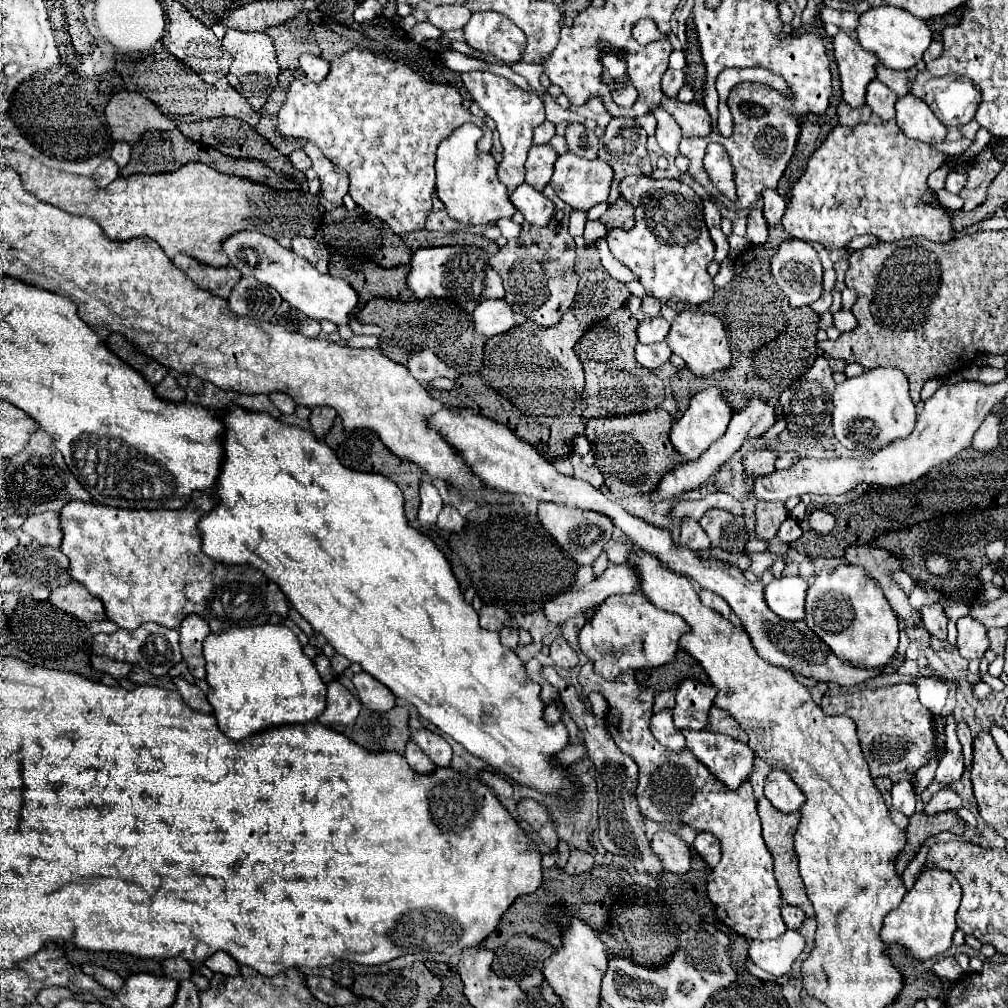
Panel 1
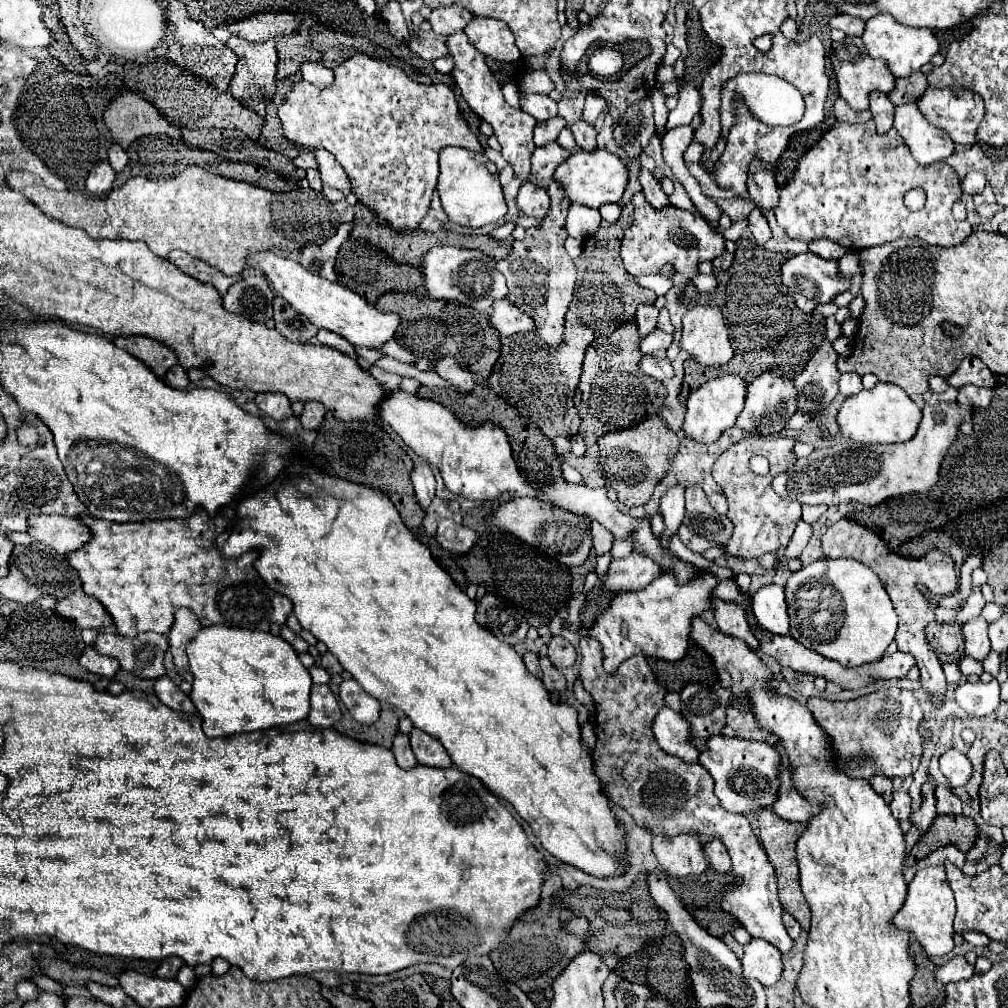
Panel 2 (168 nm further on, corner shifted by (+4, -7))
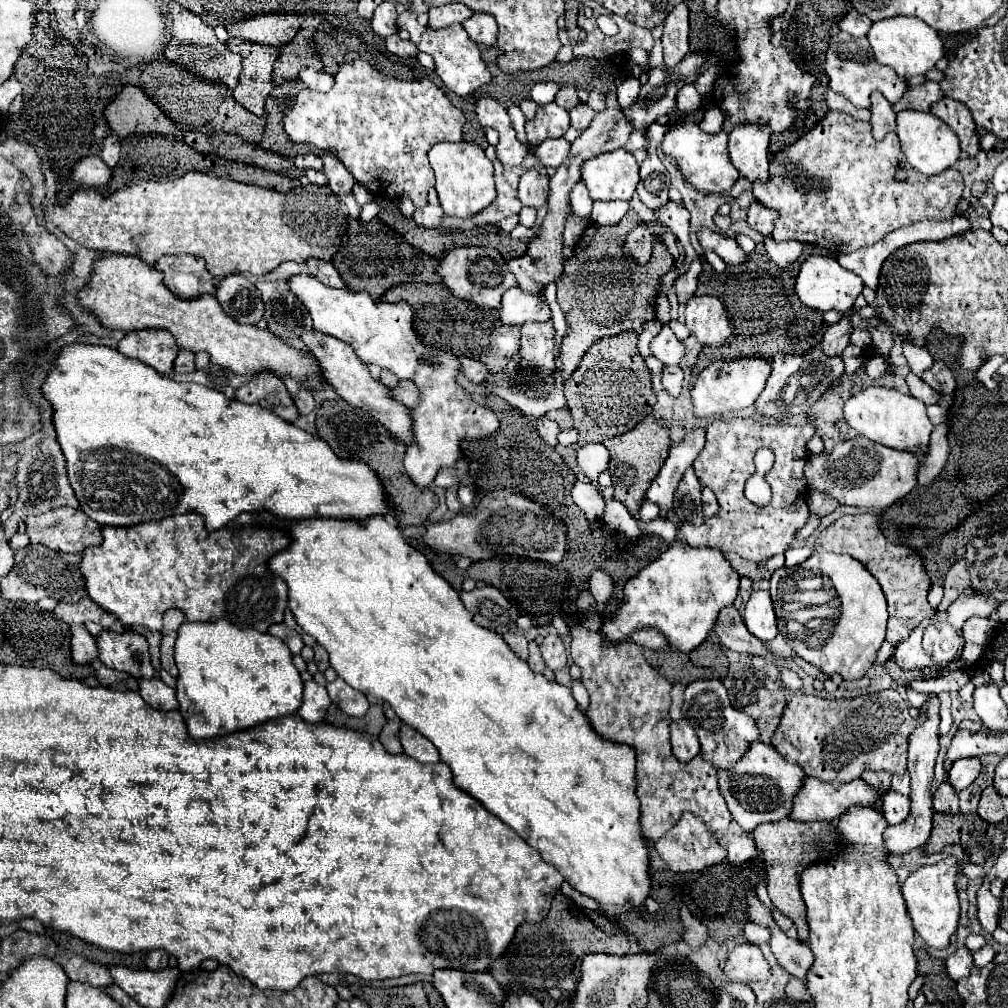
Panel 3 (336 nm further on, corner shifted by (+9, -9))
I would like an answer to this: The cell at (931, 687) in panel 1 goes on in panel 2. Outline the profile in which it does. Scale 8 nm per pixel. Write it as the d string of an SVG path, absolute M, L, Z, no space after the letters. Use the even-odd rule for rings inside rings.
M993 679L989 683L981 683L981 681L979 683L963 683L957 687L955 697L957 697L959 705L975 717L991 715L1001 703L997 679Z

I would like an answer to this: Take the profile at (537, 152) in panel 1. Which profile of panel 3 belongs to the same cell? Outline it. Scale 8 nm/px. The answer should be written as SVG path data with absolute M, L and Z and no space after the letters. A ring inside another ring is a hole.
M562 137L558 139L546 139L534 149L534 157L542 167L558 167L562 165L562 159L566 159L570 149L570 143Z

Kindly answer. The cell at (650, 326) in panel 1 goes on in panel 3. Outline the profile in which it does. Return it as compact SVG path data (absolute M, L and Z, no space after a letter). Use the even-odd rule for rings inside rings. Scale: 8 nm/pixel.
M662 327L662 331L652 339L650 351L664 365L678 365L684 355L684 347L670 327Z

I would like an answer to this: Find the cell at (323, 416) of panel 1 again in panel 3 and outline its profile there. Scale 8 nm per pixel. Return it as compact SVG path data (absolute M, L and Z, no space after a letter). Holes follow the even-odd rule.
M300 387L300 393L294 397L294 403L296 403L300 415L308 415L308 413L312 413L314 407L316 407L312 393L310 393L308 389L302 389L302 387Z

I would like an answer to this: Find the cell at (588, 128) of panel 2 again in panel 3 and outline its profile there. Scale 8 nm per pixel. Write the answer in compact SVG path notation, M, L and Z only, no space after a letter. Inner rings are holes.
M576 105L570 111L570 127L578 129L578 131L584 131L592 119L594 119L594 111L588 105Z

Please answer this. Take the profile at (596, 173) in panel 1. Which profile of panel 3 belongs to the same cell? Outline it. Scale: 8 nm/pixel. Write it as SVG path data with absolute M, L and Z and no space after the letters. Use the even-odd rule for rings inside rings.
M624 149L588 159L580 171L582 183L588 187L588 193L594 201L626 201L632 197L640 181L638 163Z

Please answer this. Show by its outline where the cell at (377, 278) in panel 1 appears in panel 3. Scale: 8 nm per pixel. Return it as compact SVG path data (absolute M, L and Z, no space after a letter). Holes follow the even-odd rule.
M372 219L368 223L350 221L346 235L342 237L340 249L332 257L334 267L344 279L350 291L364 291L372 295L372 299L380 299L390 287L400 283L436 283L440 281L436 275L438 261L434 257L426 257L422 251L410 247L402 235L386 227L380 219Z

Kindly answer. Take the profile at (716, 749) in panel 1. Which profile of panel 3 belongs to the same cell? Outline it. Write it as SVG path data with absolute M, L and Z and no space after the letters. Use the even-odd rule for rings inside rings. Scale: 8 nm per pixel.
M754 741L736 765L722 771L718 769L718 787L728 803L732 819L746 833L752 833L756 825L766 821L778 821L790 813L794 791L798 791L804 777L804 771L798 765L786 763L786 759L782 759L782 755L778 755L772 745Z

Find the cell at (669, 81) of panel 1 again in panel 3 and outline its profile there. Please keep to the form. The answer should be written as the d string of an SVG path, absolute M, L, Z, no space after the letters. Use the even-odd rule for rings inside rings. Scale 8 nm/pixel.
M652 123L652 125L648 127L648 131L646 131L648 141L650 141L650 147L654 145L654 147L658 149L660 143L662 143L662 139L664 139L664 135L666 135L666 131L668 131L668 127L664 127L664 125L660 125L660 123Z

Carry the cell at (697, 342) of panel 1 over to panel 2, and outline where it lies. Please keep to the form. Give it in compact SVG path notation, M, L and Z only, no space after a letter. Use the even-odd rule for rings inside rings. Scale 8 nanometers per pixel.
M713 305L687 309L683 315L681 347L701 365L725 365L733 357L733 347L721 311Z

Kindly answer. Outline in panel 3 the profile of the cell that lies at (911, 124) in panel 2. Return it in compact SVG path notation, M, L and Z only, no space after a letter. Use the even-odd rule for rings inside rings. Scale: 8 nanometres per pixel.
M902 111L902 113L898 113L896 123L898 123L896 133L900 137L902 151L904 151L906 159L908 159L908 163L914 169L918 169L920 173L924 173L924 175L938 175L940 171L952 167L956 163L956 159L960 157L958 137L954 135L954 131L944 121L940 121L932 113Z

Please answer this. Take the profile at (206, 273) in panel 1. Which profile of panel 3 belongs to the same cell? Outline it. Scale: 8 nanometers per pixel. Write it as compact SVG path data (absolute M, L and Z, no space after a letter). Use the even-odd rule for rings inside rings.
M164 255L156 261L156 269L164 273L164 285L178 297L198 297L204 293L216 295L216 285L214 285L214 275L206 269L206 261L200 257L190 257L190 255Z

